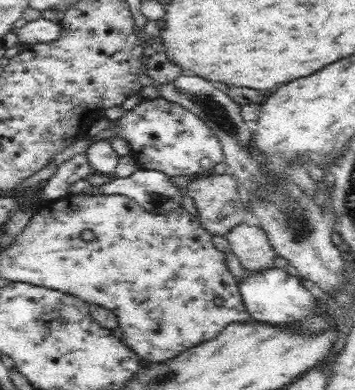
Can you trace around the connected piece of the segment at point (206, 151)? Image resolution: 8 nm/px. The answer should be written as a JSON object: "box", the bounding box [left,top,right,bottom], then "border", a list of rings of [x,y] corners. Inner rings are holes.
{"box":[116,97,224,177],"border":[[[162,97],[151,100],[142,99],[139,104],[117,121],[120,131],[116,136],[128,141],[130,153],[140,168],[156,170],[170,177],[178,177],[178,175],[201,176],[210,174],[215,165],[224,162],[221,143],[219,139],[215,138],[215,134],[208,125],[200,117],[187,111],[185,107]]]}

